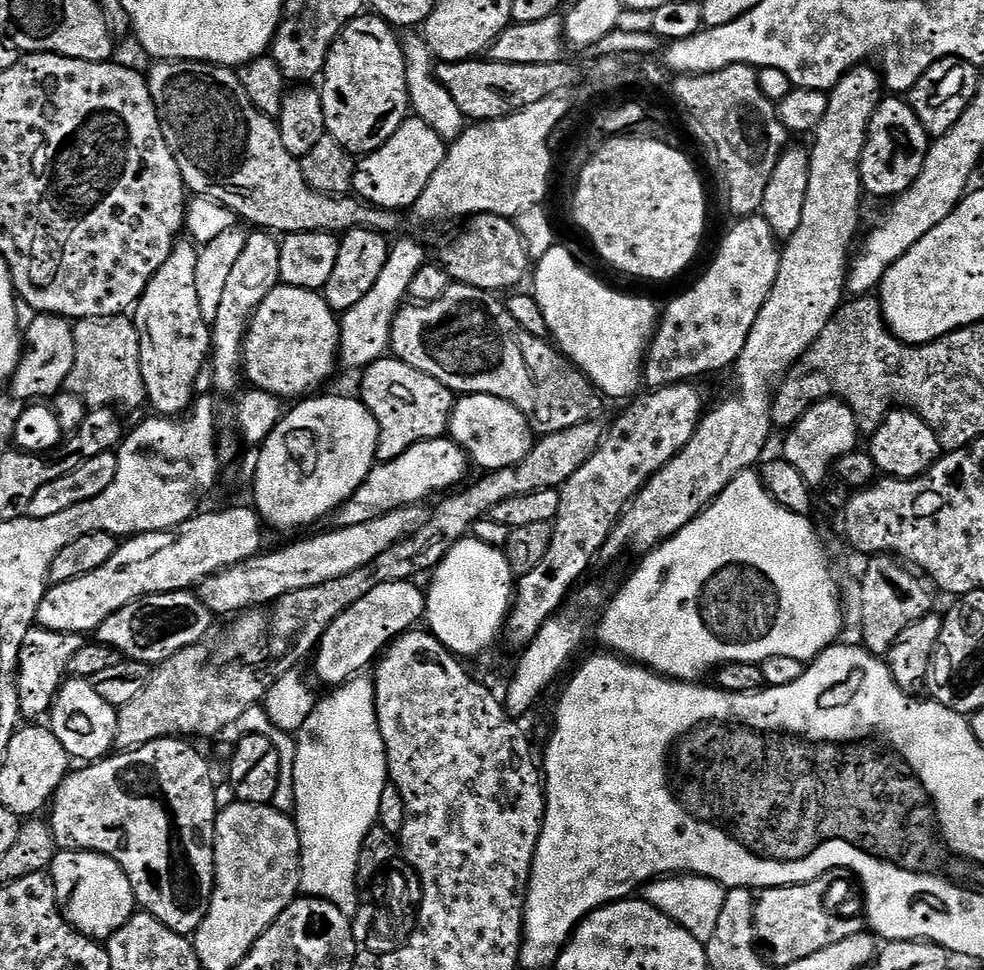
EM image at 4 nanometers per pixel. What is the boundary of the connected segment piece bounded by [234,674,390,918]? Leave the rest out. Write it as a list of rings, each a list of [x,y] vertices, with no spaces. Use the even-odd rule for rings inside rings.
[[[359,674],[353,676],[351,680],[345,681],[339,687],[333,687],[328,693],[329,696],[322,700],[322,698],[315,701],[315,708],[305,724],[298,731],[298,735],[294,737],[291,733],[283,731],[278,728],[267,715],[266,710],[261,705],[251,707],[246,710],[246,714],[242,714],[238,722],[234,725],[235,731],[239,735],[248,735],[250,733],[262,734],[263,737],[269,738],[270,742],[274,743],[274,748],[279,752],[281,759],[281,773],[278,780],[278,789],[273,800],[273,807],[278,809],[280,813],[291,815],[294,813],[296,822],[296,829],[300,835],[300,886],[301,889],[309,897],[319,898],[322,900],[329,900],[330,903],[336,904],[338,910],[342,910],[342,914],[348,917],[353,917],[356,914],[358,907],[358,899],[356,900],[356,891],[358,885],[356,882],[356,867],[358,866],[358,854],[362,850],[362,842],[366,838],[366,834],[370,829],[377,827],[380,815],[378,814],[378,802],[382,802],[382,790],[389,784],[388,778],[388,759],[386,758],[386,750],[382,742],[382,734],[378,726],[378,718],[376,717],[376,685],[371,679],[367,680],[367,675]]]

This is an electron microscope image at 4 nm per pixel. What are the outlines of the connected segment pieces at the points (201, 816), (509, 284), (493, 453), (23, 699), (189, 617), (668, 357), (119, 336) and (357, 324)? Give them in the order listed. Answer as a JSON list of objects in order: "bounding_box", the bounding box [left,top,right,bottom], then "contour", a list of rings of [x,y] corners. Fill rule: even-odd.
[{"bounding_box":[50,738,218,937],"contour":[[[165,738],[144,744],[141,748],[131,750],[120,750],[115,754],[109,754],[99,762],[89,763],[87,766],[80,766],[77,770],[69,771],[68,777],[62,782],[62,786],[56,792],[50,805],[52,820],[50,827],[56,847],[60,850],[79,850],[81,852],[101,852],[108,856],[126,874],[126,878],[132,887],[132,893],[136,895],[136,903],[145,912],[149,912],[158,922],[170,926],[178,934],[191,937],[202,926],[202,922],[208,913],[208,904],[212,900],[212,892],[216,888],[216,859],[214,858],[214,846],[216,845],[216,817],[218,811],[215,806],[215,790],[217,785],[212,782],[212,768],[208,760],[195,748],[195,743],[184,738]]]},{"bounding_box":[438,212,530,294],"contour":[[[487,212],[471,217],[465,224],[468,225],[465,226],[464,232],[458,233],[441,250],[438,257],[439,263],[447,270],[448,277],[455,283],[474,286],[478,290],[493,294],[519,289],[516,287],[527,276],[529,279],[530,261],[524,239],[515,223],[509,217],[495,216]]]},{"bounding_box":[447,394,534,472],"contour":[[[490,394],[461,395],[453,403],[447,435],[468,455],[469,461],[484,472],[515,468],[534,447],[534,433],[527,418],[510,402]]]},{"bounding_box":[16,626,86,717],"contour":[[[34,626],[22,638],[20,647],[20,668],[16,671],[18,686],[18,706],[21,713],[27,716],[47,717],[52,711],[52,703],[56,701],[56,693],[66,679],[68,663],[78,650],[86,643],[83,635],[74,632],[55,632]]]},{"bounding_box":[94,591,212,666],"contour":[[[195,591],[159,592],[130,602],[122,606],[122,610],[110,614],[110,618],[106,618],[106,622],[96,629],[94,636],[107,648],[118,650],[123,659],[155,666],[178,654],[178,650],[201,643],[204,635],[211,630],[212,623],[212,611],[200,601]]]},{"bounding_box":[642,215,782,389],"contour":[[[763,215],[746,216],[737,219],[735,223],[725,234],[720,253],[713,258],[704,277],[681,296],[674,297],[665,312],[663,309],[656,325],[656,335],[648,345],[648,355],[644,361],[642,380],[649,389],[668,388],[671,384],[695,381],[695,376],[708,376],[723,368],[731,369],[742,354],[746,338],[750,338],[750,326],[754,326],[758,310],[762,310],[766,298],[770,298],[770,290],[776,285],[782,248]]]},{"bounding_box":[66,315,145,409],"contour":[[[127,315],[75,321],[74,370],[70,370],[66,390],[82,398],[89,409],[113,406],[121,409],[136,408],[140,403],[145,403],[140,365],[140,335],[135,323]]]},{"bounding_box":[339,240,426,370],"contour":[[[400,240],[388,249],[388,261],[378,274],[378,282],[358,306],[343,313],[340,320],[340,355],[339,363],[348,368],[363,370],[368,365],[381,359],[389,351],[392,338],[392,323],[408,295],[408,287],[414,274],[426,263],[424,248],[416,240]]]}]

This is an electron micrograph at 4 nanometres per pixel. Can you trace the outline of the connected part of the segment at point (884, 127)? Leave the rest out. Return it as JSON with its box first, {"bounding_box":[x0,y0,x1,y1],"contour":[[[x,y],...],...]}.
{"bounding_box":[860,99,929,196],"contour":[[[881,99],[876,113],[872,115],[866,146],[860,159],[861,189],[872,196],[900,196],[918,178],[926,162],[929,143],[929,134],[922,126],[922,122],[918,122],[918,114],[914,114],[907,99]]]}

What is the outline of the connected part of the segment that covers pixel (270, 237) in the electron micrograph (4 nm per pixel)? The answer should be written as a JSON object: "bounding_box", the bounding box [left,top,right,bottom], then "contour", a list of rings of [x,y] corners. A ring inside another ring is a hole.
{"bounding_box":[210,230,282,392],"contour":[[[252,230],[247,233],[245,250],[238,262],[231,268],[222,302],[219,303],[218,316],[212,323],[212,351],[210,353],[210,372],[212,384],[220,392],[232,392],[239,386],[244,376],[244,339],[252,316],[266,302],[266,294],[281,283],[282,254],[281,241],[267,230]]]}

